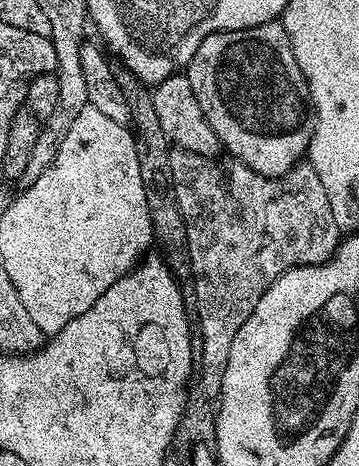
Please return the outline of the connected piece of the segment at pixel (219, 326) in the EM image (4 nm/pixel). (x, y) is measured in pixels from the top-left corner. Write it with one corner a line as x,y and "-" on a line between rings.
172,147
168,156
172,192
186,225
188,264
192,266
190,286
196,298
194,319
198,324
198,387
205,395
216,397
226,373
226,361
230,361
230,345
234,345
234,336
246,325
246,317
250,317
262,293
292,267
328,262
335,256
342,234
334,223
326,189
322,189
318,173
314,173
312,164
307,161
297,163
284,175
262,177
262,173
254,173
254,169
235,161
229,162
229,167
223,171
215,158
181,147

